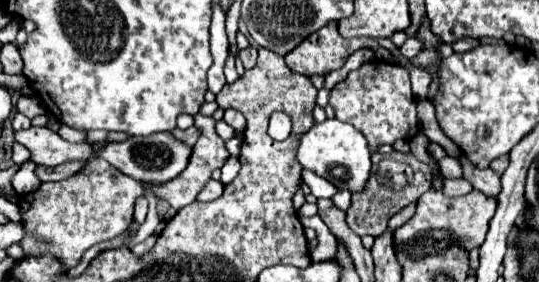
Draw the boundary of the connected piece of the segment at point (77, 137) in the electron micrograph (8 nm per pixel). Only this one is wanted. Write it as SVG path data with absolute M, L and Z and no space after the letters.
M66 124L60 126L58 134L60 134L66 142L74 142L74 144L86 144L86 142L88 142L84 130L76 130L76 128L70 128L70 126L66 126Z

